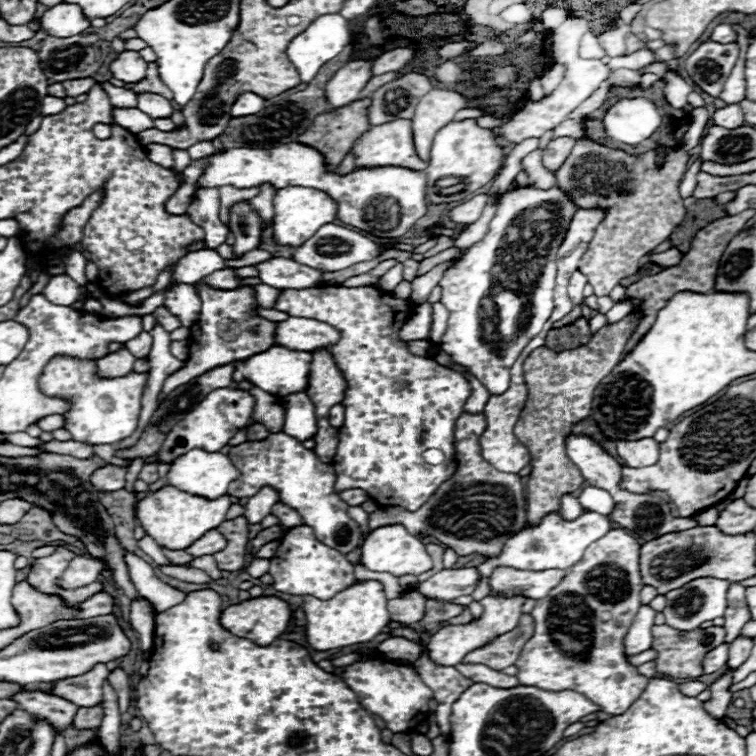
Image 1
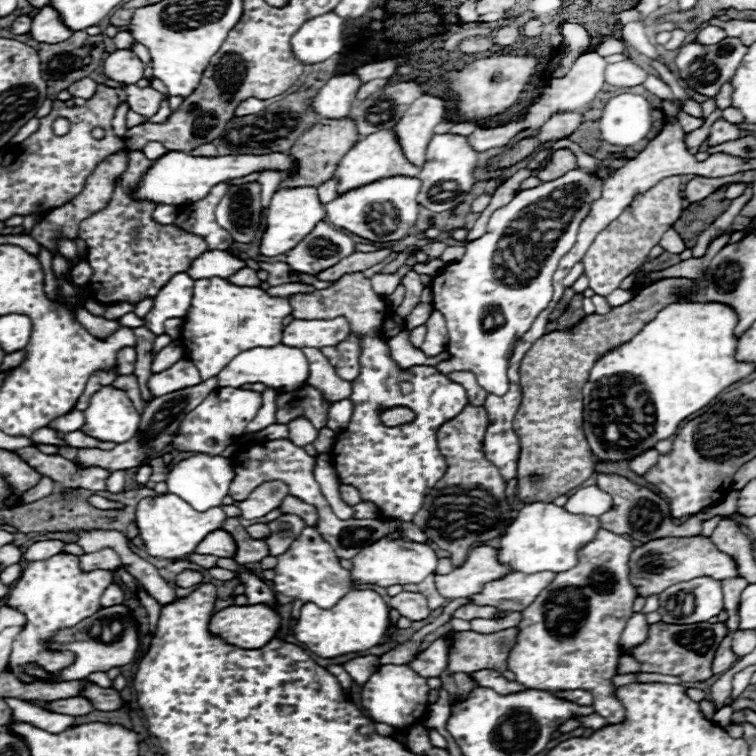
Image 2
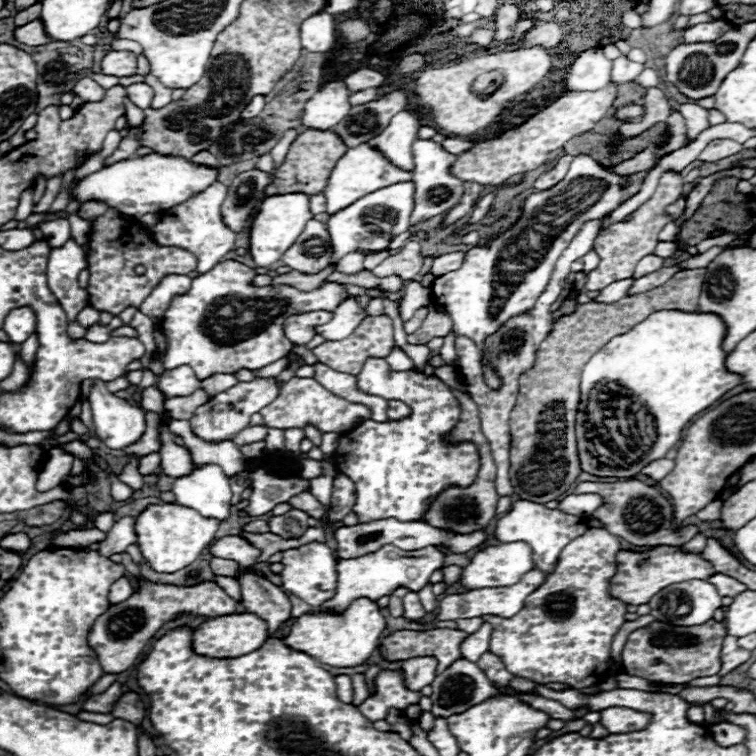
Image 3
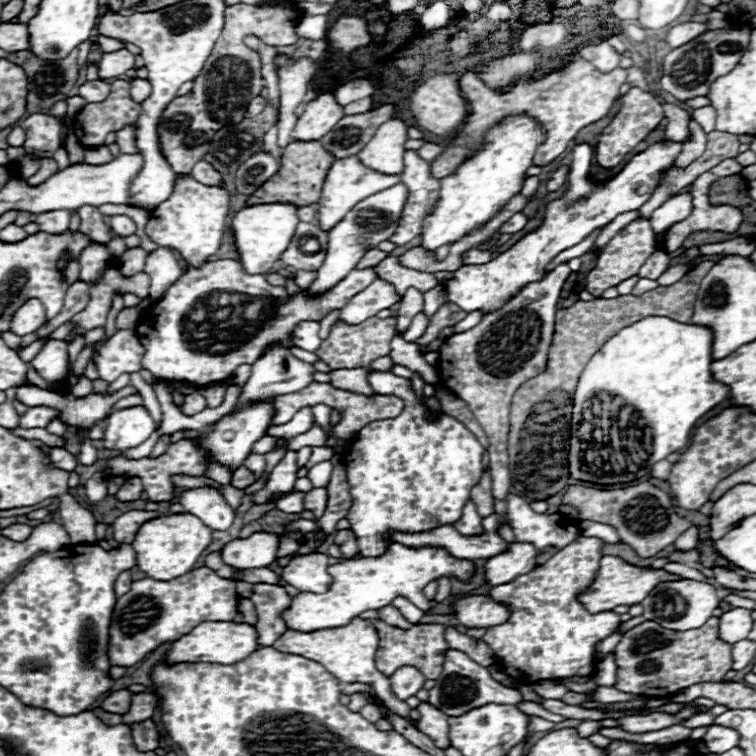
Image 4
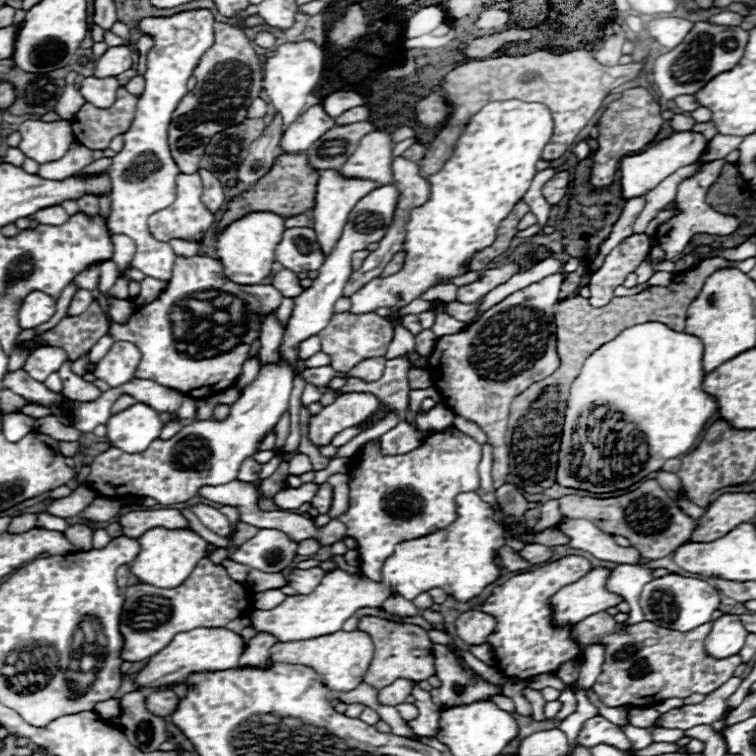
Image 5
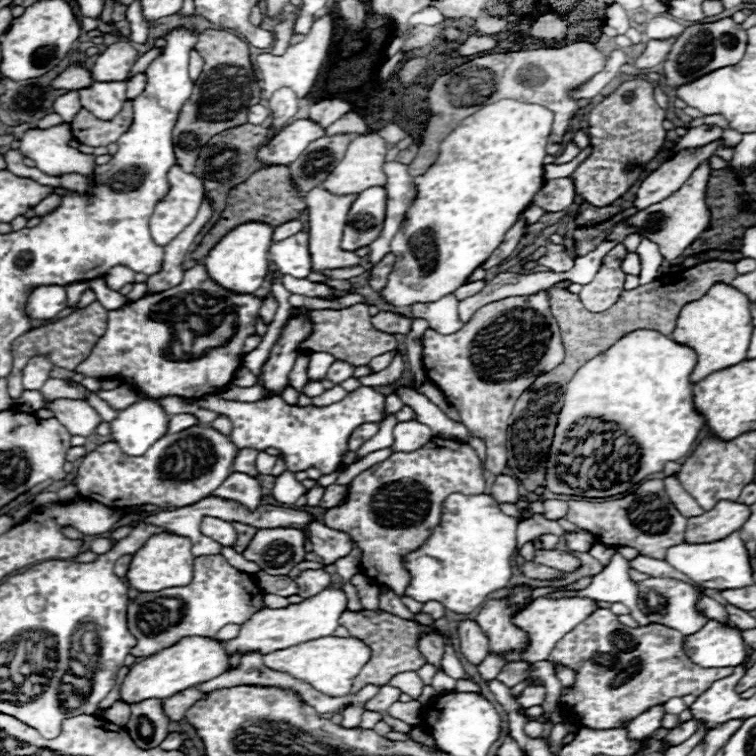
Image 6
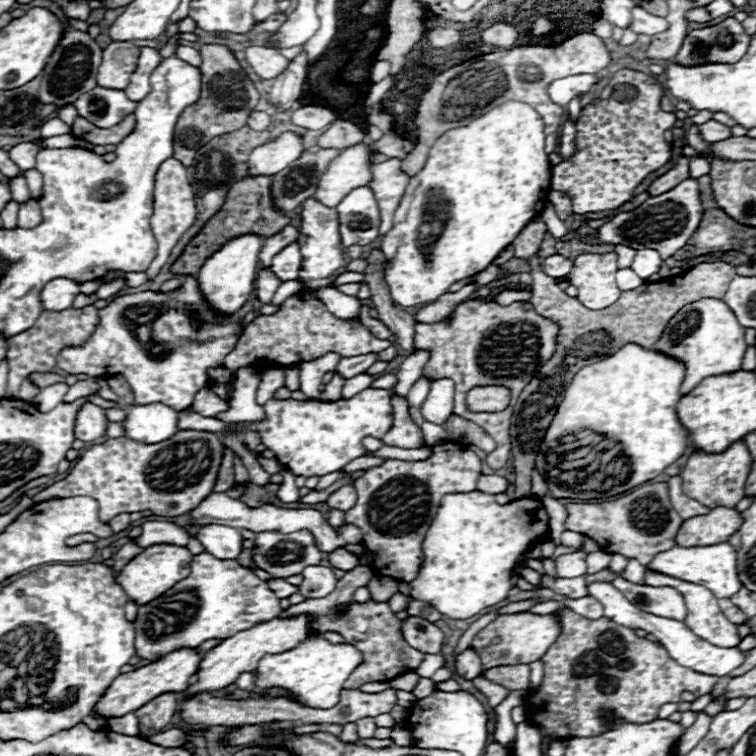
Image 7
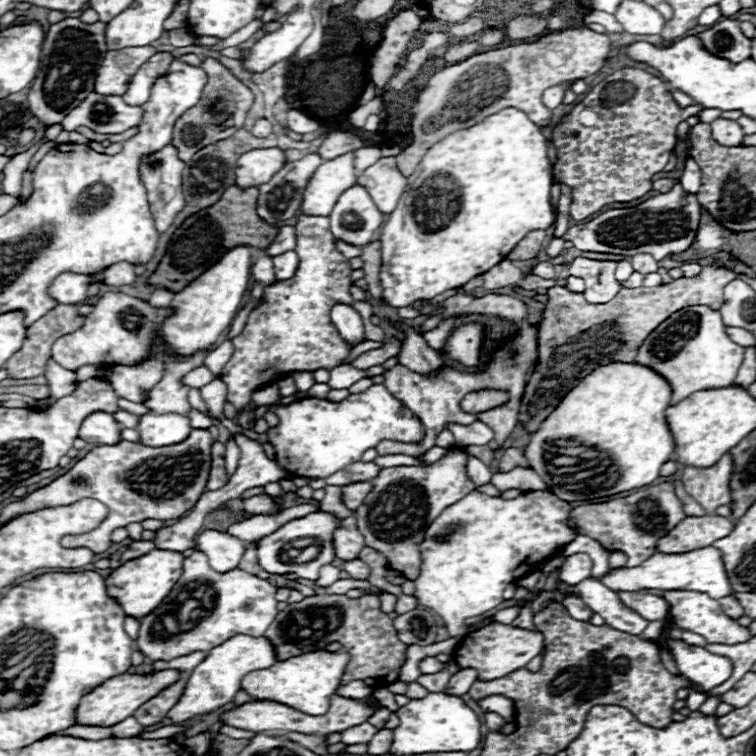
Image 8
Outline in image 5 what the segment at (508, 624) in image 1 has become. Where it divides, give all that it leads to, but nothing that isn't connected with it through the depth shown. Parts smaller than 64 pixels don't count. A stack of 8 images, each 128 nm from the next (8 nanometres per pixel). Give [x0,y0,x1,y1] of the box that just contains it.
[378,678,412,706]

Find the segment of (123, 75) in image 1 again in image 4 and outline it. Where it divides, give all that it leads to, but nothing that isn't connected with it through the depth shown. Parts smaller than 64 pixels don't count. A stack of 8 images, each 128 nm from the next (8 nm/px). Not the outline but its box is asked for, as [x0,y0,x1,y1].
[98,48,134,78]

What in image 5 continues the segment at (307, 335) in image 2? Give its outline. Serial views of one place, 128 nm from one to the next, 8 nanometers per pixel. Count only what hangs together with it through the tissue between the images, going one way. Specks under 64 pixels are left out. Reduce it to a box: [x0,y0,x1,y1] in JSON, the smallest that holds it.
[350,100,554,314]

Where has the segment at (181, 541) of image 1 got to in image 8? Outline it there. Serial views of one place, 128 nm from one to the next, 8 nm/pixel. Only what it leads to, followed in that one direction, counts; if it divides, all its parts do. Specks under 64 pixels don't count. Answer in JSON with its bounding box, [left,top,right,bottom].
[106,548,184,620]

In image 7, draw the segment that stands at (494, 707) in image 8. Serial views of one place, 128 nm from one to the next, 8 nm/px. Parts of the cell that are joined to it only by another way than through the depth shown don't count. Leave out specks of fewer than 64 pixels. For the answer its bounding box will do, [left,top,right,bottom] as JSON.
[474,676,510,708]

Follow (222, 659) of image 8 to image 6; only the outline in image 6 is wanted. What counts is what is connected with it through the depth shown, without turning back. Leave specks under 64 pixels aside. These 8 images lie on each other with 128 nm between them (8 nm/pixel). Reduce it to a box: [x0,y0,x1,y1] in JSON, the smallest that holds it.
[224,586,346,656]

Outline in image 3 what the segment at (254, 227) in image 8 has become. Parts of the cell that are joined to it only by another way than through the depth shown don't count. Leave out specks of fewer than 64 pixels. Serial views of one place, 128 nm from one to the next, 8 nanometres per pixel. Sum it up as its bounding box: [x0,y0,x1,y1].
[264,130,346,196]

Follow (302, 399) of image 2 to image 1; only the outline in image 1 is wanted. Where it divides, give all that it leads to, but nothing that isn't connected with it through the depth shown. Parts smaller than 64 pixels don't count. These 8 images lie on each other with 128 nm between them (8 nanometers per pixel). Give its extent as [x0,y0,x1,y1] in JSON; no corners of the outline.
[250,388,286,432]

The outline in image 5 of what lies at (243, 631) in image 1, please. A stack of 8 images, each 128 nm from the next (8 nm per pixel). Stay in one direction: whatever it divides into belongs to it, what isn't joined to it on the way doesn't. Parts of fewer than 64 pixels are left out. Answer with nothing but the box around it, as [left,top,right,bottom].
[134,628,244,690]

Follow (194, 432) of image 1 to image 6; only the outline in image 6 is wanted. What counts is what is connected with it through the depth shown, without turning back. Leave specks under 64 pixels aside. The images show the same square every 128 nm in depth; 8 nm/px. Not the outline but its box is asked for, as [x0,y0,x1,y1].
[260,294,356,384]

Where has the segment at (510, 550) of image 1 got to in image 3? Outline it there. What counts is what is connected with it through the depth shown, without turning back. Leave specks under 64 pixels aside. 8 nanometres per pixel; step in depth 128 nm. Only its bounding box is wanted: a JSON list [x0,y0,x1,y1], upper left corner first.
[496,500,588,572]

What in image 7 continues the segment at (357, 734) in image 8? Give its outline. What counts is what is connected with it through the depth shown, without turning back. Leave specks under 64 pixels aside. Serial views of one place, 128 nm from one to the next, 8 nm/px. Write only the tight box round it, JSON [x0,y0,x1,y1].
[356,718,376,738]

